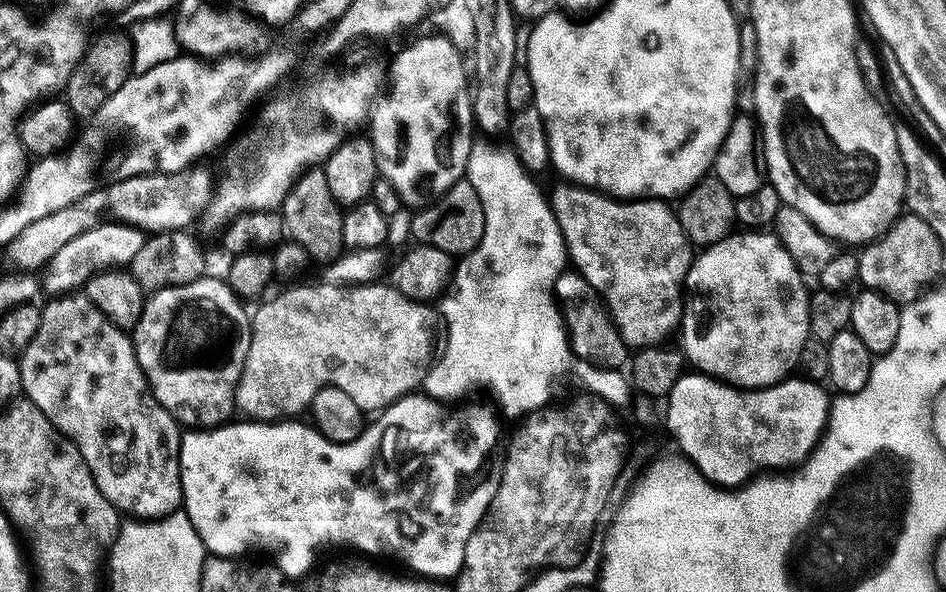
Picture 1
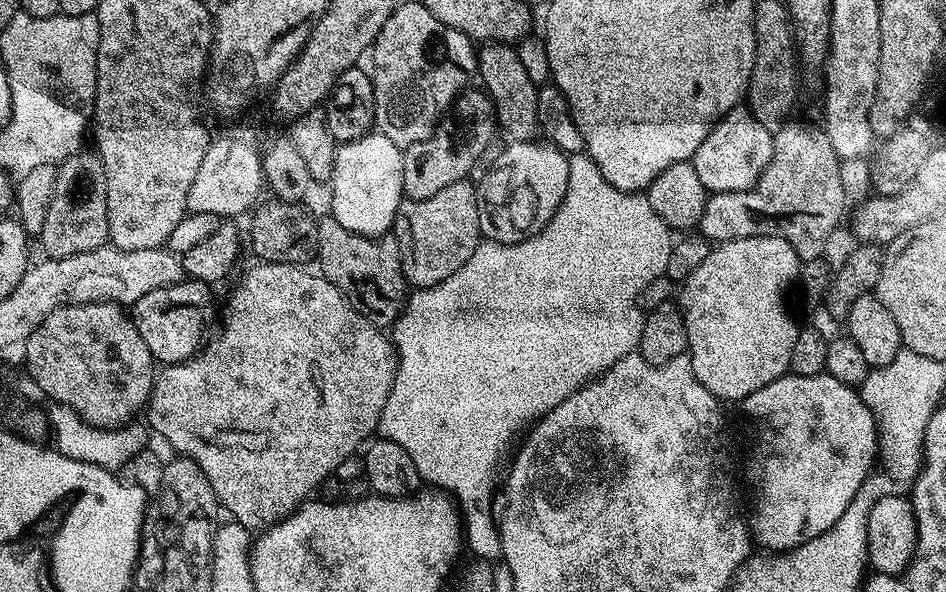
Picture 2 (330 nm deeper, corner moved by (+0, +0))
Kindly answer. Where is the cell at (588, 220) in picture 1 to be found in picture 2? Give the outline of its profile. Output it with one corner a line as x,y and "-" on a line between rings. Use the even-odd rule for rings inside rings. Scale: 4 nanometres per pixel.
488,42
479,49
476,58
476,72
496,108
496,123
509,141
536,140
540,132
538,122
538,84
532,81
524,60
515,52
512,44

